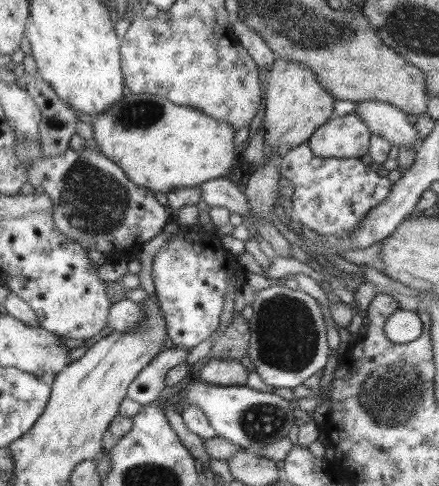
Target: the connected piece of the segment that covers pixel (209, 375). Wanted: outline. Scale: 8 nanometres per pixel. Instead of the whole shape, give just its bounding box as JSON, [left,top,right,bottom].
[200,357,248,386]

